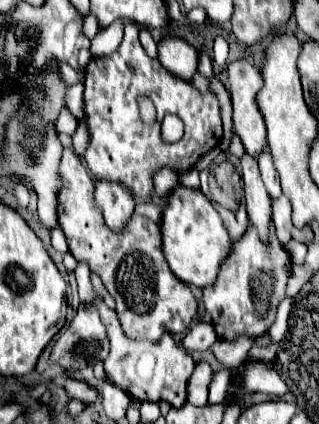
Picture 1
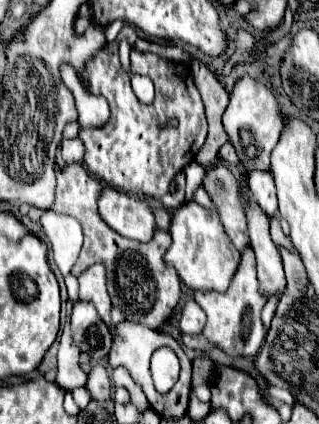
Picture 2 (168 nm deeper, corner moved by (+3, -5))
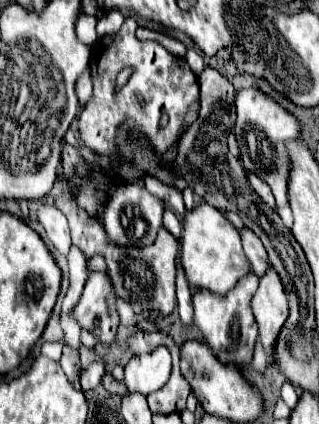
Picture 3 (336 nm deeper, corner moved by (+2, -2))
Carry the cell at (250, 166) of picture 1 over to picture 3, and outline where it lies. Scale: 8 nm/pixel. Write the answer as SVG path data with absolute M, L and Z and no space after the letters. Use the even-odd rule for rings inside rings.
M274 269L260 277L258 291L252 299L252 311L258 323L258 341L262 343L264 353L272 357L278 333L288 319L288 297Z

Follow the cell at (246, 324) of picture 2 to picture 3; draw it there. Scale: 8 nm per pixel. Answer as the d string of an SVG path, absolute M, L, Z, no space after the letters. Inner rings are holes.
M250 273L224 297L216 297L208 291L196 291L192 295L194 323L202 331L206 345L212 349L212 353L222 363L236 365L238 369L250 365L256 337L258 337L258 327L254 327L254 315L252 315L252 307L250 307L250 301L252 301L256 287L258 287L258 277L254 273Z

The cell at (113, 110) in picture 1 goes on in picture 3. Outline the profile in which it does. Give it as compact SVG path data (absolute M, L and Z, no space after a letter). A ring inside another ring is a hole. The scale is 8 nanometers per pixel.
M128 17L118 33L100 37L92 51L90 71L94 89L90 101L82 109L78 127L80 141L96 153L114 153L116 129L124 119L134 119L140 131L150 139L154 149L158 153L164 153L168 145L178 137L178 129L182 125L184 113L188 111L188 105L198 97L198 81L190 65L182 57L168 53L158 41L136 39L136 27L136 19ZM124 67L132 67L134 73L124 87L116 87L116 75ZM162 115L168 115L168 123L164 127L160 125Z

